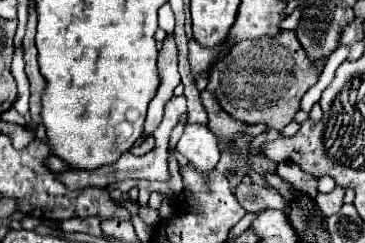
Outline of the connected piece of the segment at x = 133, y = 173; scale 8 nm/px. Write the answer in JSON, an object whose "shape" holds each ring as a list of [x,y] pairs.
{"shape":[[[173,97],[167,105],[165,105],[165,117],[161,121],[161,125],[157,127],[155,131],[155,147],[145,153],[143,157],[135,157],[131,155],[129,151],[123,153],[119,157],[119,161],[115,161],[113,165],[105,165],[97,171],[75,171],[75,169],[69,169],[69,171],[61,171],[61,173],[55,173],[55,177],[71,191],[77,191],[77,189],[87,189],[87,187],[107,187],[107,185],[113,185],[113,183],[119,183],[123,179],[149,179],[149,181],[169,181],[169,171],[167,171],[167,143],[169,143],[169,135],[173,131],[173,127],[177,125],[177,119],[185,113],[187,105],[185,105],[185,97]]]}

